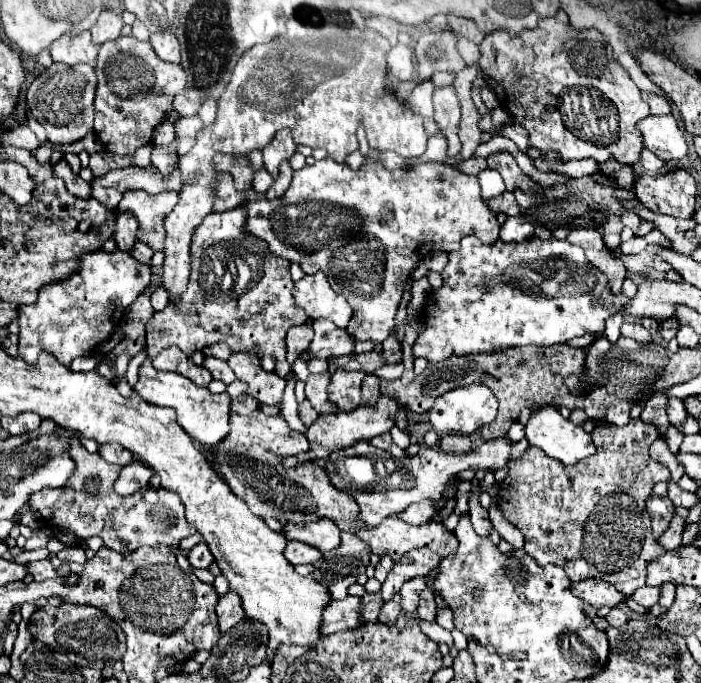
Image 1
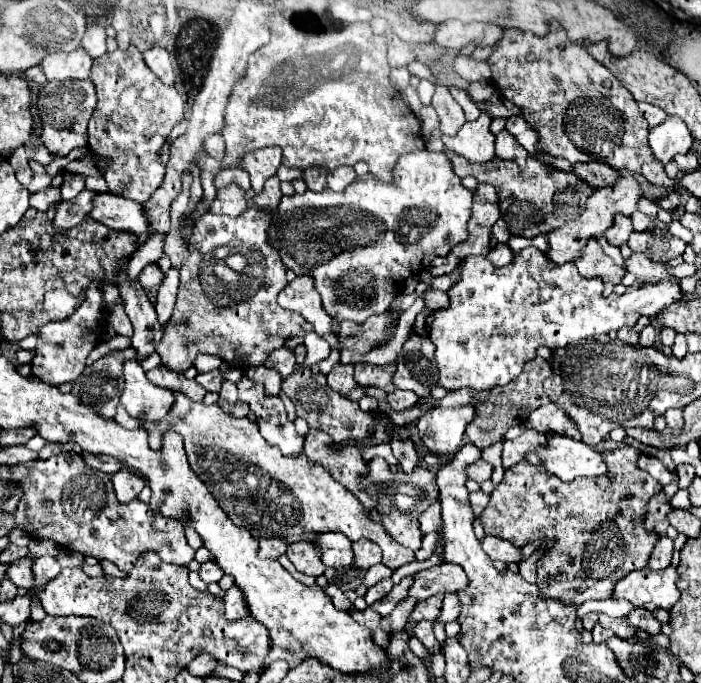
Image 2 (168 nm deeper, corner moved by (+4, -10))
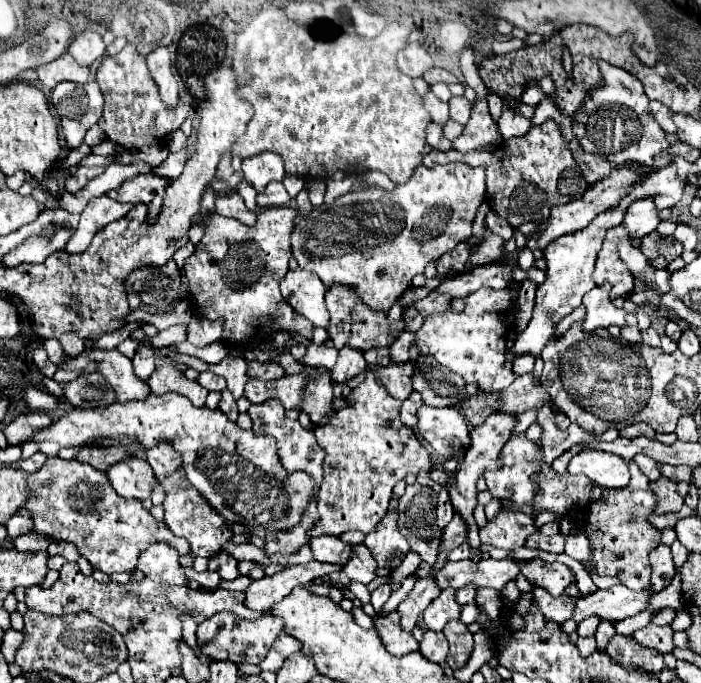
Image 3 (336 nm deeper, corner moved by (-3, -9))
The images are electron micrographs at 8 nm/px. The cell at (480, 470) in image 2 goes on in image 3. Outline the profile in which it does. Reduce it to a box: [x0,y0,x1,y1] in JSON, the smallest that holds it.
[484,433,542,515]

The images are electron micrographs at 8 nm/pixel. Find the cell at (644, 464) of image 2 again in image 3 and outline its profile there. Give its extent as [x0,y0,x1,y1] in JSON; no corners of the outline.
[632,455,660,481]

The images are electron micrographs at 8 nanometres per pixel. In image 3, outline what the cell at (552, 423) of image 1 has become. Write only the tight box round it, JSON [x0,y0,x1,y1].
[568,451,630,489]

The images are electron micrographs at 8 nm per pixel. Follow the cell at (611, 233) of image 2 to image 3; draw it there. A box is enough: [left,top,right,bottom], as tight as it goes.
[624,197,660,237]

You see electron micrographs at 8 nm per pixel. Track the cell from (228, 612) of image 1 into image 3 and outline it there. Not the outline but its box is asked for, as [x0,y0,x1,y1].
[246,561,344,611]

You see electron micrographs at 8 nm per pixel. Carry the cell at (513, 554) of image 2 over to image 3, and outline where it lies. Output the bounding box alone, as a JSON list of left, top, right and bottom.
[522,559,576,597]

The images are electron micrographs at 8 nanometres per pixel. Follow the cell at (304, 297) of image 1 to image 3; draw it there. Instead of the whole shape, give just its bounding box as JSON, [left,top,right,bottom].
[280,269,328,327]

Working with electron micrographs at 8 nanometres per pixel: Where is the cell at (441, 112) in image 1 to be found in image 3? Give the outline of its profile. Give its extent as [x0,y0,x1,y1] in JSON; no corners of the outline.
[450,97,472,123]

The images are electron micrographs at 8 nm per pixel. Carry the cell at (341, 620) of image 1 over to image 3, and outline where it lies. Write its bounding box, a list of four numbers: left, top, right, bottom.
[374,611,420,655]

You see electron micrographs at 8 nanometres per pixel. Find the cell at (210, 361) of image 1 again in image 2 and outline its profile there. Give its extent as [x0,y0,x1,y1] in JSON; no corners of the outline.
[195,370,223,392]

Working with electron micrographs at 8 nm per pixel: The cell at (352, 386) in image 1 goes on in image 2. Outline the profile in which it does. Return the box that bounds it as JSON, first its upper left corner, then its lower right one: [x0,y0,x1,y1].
[327,364,357,396]

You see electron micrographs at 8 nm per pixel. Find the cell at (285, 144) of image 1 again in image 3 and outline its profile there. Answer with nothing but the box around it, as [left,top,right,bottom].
[242,151,286,193]

